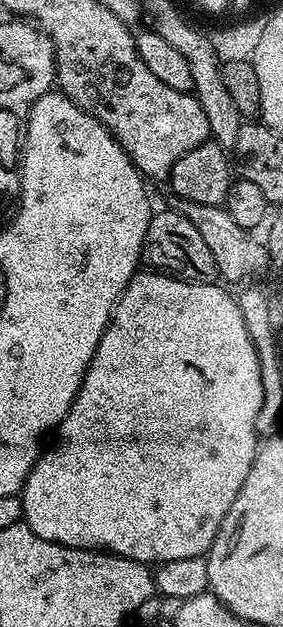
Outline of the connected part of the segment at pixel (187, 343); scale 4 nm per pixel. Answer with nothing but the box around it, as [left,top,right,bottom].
[21,270,263,566]

